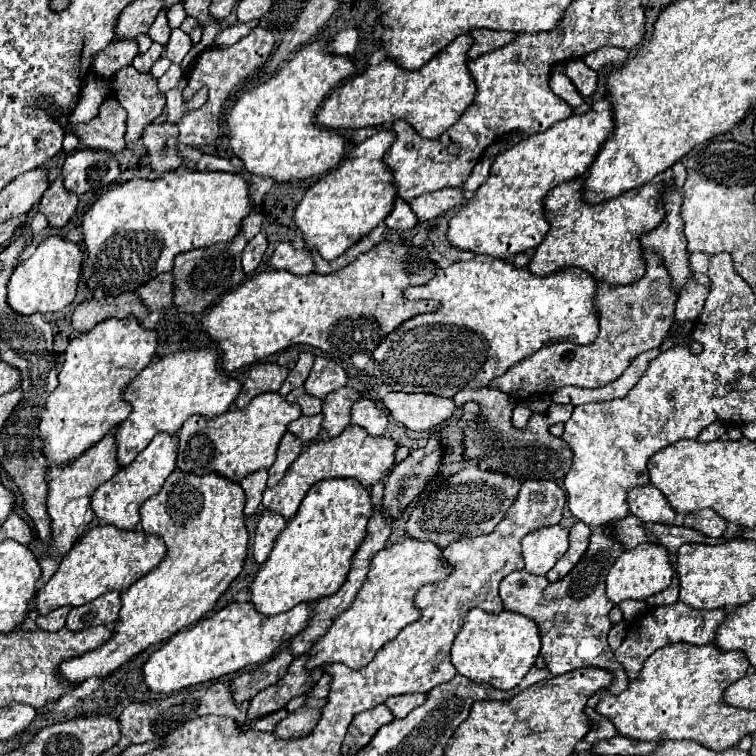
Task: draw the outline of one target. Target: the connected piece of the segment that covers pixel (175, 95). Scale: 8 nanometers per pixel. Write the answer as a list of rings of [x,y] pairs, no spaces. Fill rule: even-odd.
[[[182,78],[182,82],[176,88],[166,92],[166,100],[168,100],[166,102],[166,110],[168,110],[168,122],[170,124],[176,124],[184,116],[184,112],[186,112],[186,102],[182,98],[184,84],[186,84],[186,78]]]

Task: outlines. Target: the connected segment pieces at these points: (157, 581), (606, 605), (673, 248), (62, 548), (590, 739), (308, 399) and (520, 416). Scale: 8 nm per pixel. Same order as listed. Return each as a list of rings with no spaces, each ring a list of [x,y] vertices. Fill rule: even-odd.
[[[174,470],[162,490],[150,496],[140,508],[144,532],[162,536],[168,546],[166,560],[122,592],[120,624],[114,628],[114,636],[100,648],[60,664],[60,674],[74,684],[92,676],[112,674],[148,646],[168,640],[178,630],[198,622],[208,610],[212,610],[220,594],[244,566],[248,550],[244,504],[246,494],[234,480],[226,480],[216,472],[194,476]]]
[[[598,526],[592,528],[592,538],[586,554],[564,580],[552,584],[546,580],[546,576],[533,575],[523,569],[510,573],[500,584],[500,598],[504,602],[504,608],[530,616],[538,622],[542,632],[540,656],[544,658],[552,676],[560,676],[582,666],[606,668],[614,674],[614,682],[608,688],[608,692],[614,695],[626,690],[628,676],[622,664],[616,662],[612,648],[608,646],[608,630],[612,628],[608,612],[614,604],[606,596],[604,580],[608,568],[612,568],[612,564],[622,552],[622,546],[608,538],[606,528]]]
[[[670,190],[664,196],[668,214],[664,222],[654,228],[652,232],[644,234],[640,238],[642,250],[654,250],[666,264],[666,270],[672,278],[672,290],[676,296],[680,296],[686,282],[692,278],[690,270],[690,254],[686,250],[686,238],[684,238],[684,222],[680,218],[680,194],[678,190]]]
[[[112,430],[98,444],[94,444],[94,448],[88,448],[82,456],[78,456],[78,460],[64,466],[62,474],[49,482],[48,514],[52,518],[52,538],[54,538],[54,544],[56,544],[54,550],[52,550],[52,556],[66,554],[74,546],[74,542],[80,536],[84,536],[84,532],[94,518],[94,516],[88,516],[89,512],[92,513],[91,499],[94,490],[102,482],[110,480],[118,470],[120,470],[120,464],[118,464],[116,440],[114,440],[114,430]],[[75,500],[77,501],[76,508]]]
[[[586,708],[586,714],[588,714],[592,726],[590,726],[590,732],[584,736],[584,740],[590,746],[596,744],[598,740],[608,740],[608,738],[612,738],[612,736],[618,734],[618,730],[614,728],[614,724],[610,724],[610,720],[606,720],[606,716],[598,714],[594,708]]]
[[[296,388],[294,392],[290,392],[290,396],[286,396],[286,400],[300,404],[302,414],[306,414],[306,416],[314,416],[314,414],[322,412],[322,400],[316,396],[310,396],[306,390],[298,392],[298,388]]]
[[[516,406],[516,408],[514,408],[514,414],[512,414],[512,424],[514,424],[514,428],[518,428],[518,430],[526,428],[530,416],[532,416],[532,410],[530,410],[530,408],[526,408],[526,406]]]

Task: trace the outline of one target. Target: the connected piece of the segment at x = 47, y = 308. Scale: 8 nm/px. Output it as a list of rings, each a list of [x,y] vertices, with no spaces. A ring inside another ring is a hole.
[[[48,236],[30,258],[22,260],[16,266],[8,282],[10,308],[24,316],[30,316],[34,312],[42,312],[42,314],[58,312],[66,308],[76,298],[82,262],[84,262],[84,252],[80,250],[78,244],[68,242],[66,238],[60,238],[60,236]]]

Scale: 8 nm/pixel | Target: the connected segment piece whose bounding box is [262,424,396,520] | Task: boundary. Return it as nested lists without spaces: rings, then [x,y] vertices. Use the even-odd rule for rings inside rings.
[[[350,424],[336,438],[310,442],[302,450],[302,454],[294,460],[294,464],[286,470],[284,478],[274,488],[264,490],[262,504],[268,510],[274,510],[280,516],[284,516],[286,520],[290,520],[296,514],[308,488],[324,478],[356,478],[360,484],[366,484],[370,488],[374,482],[378,482],[384,476],[384,472],[388,468],[392,468],[394,450],[396,450],[396,442],[392,438],[388,438],[388,436],[378,436],[378,438],[374,436],[372,438],[364,428]]]

